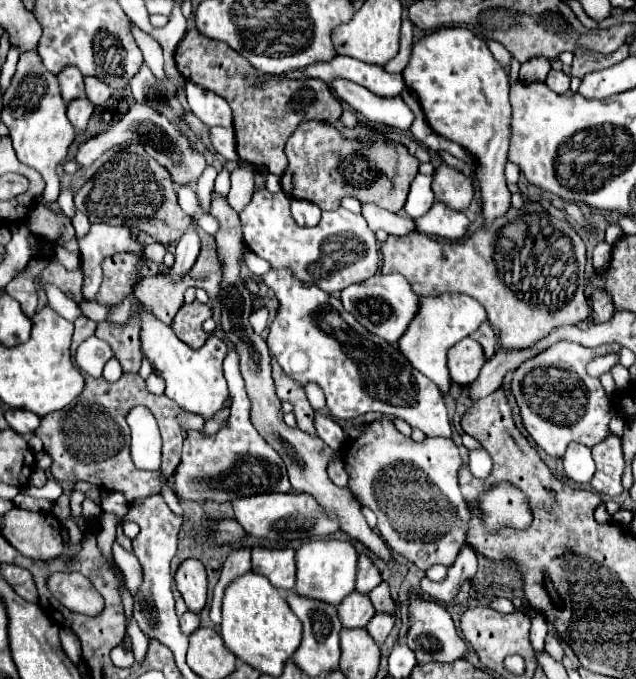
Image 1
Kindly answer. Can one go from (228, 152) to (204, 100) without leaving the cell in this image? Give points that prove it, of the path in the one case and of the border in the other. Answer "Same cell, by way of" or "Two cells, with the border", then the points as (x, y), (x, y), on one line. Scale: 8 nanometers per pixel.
Two cells, with the border (208, 127), (219, 126), (227, 129), (234, 128)

